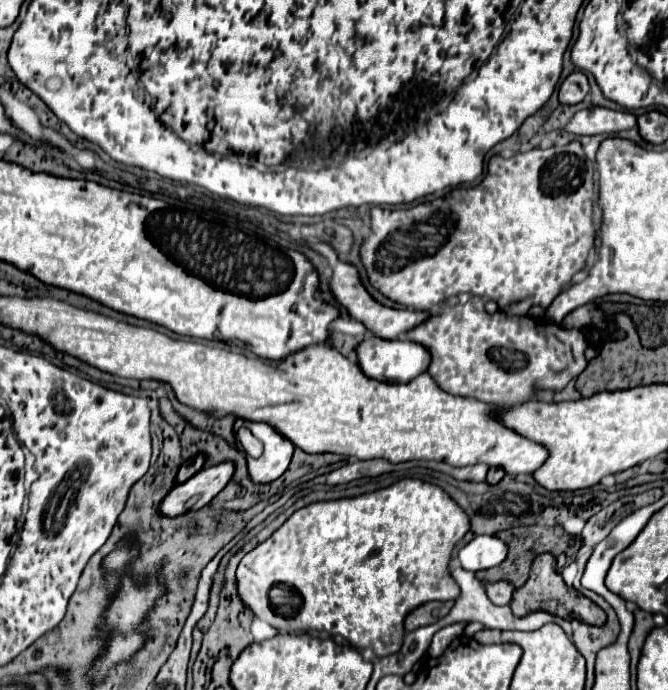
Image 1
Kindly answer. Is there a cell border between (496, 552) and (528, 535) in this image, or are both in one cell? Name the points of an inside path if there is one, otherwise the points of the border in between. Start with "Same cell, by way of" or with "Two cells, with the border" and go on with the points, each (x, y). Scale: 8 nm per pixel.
Two cells, with the border (475, 573), (495, 568), (506, 559), (506, 543), (503, 543), (503, 540), (500, 540), (497, 535)

